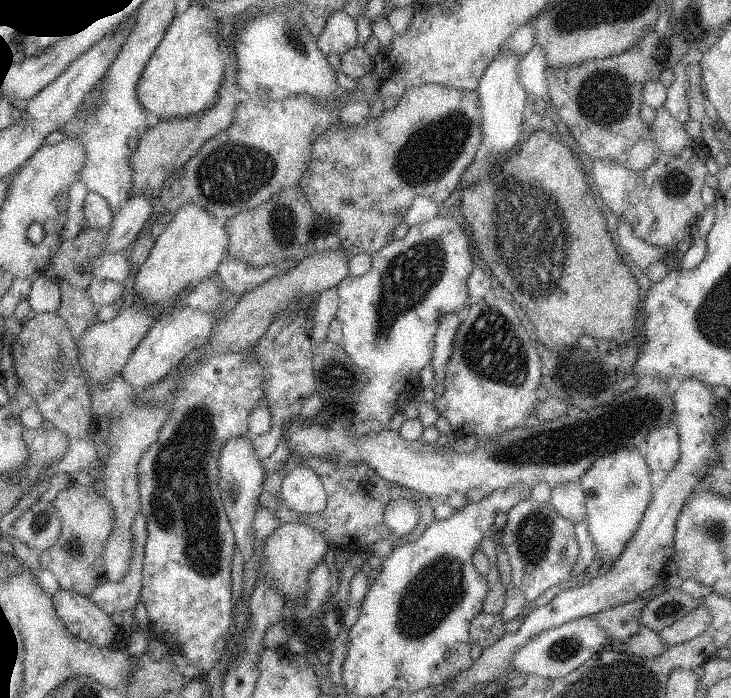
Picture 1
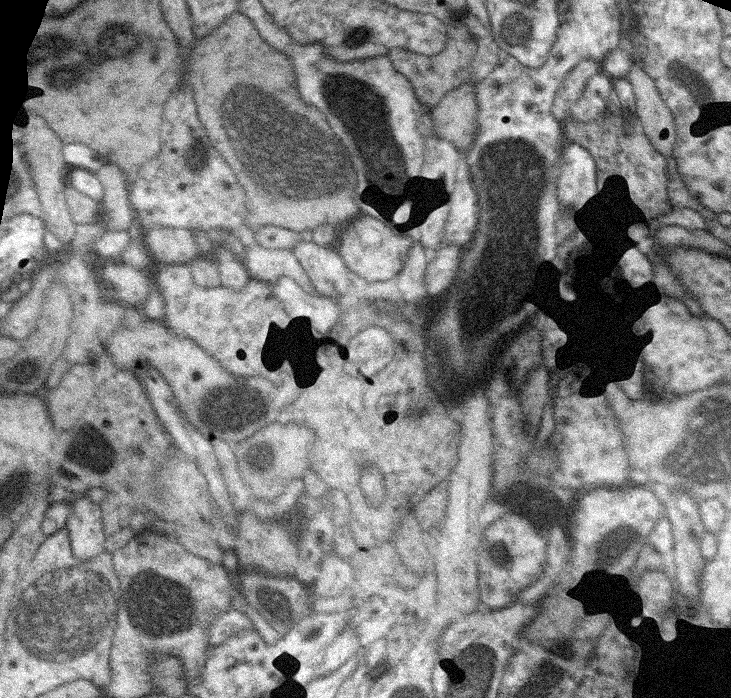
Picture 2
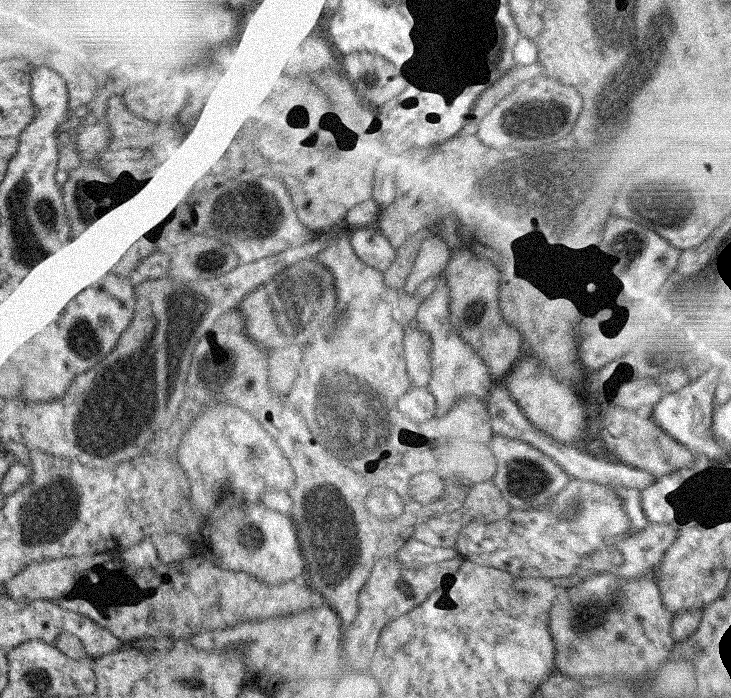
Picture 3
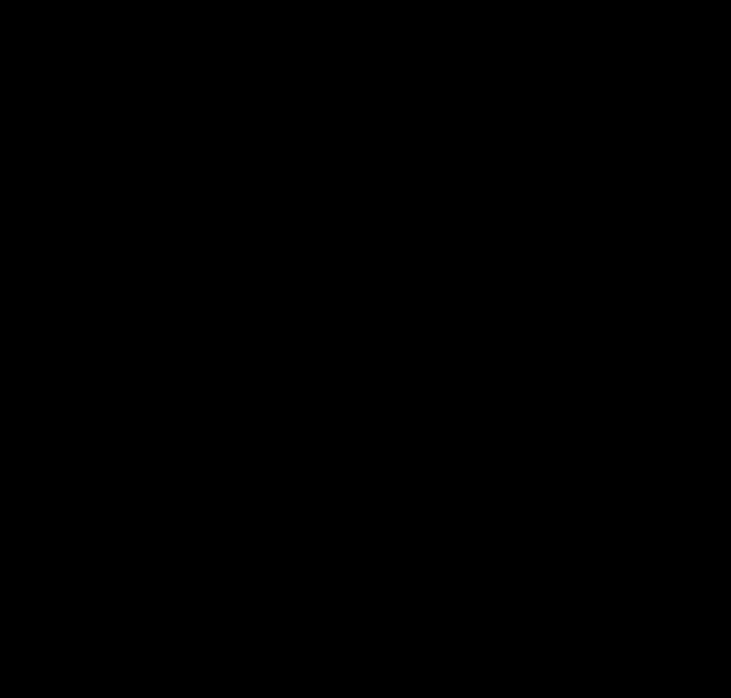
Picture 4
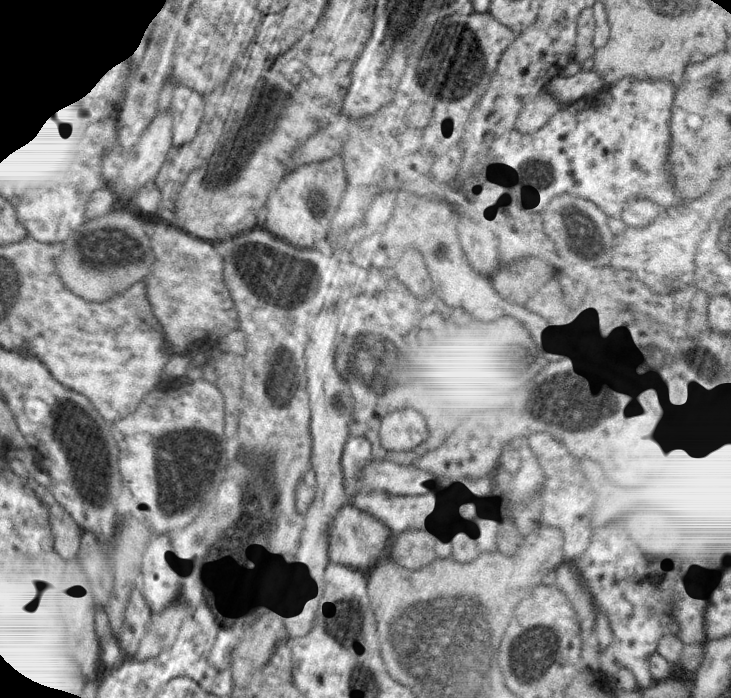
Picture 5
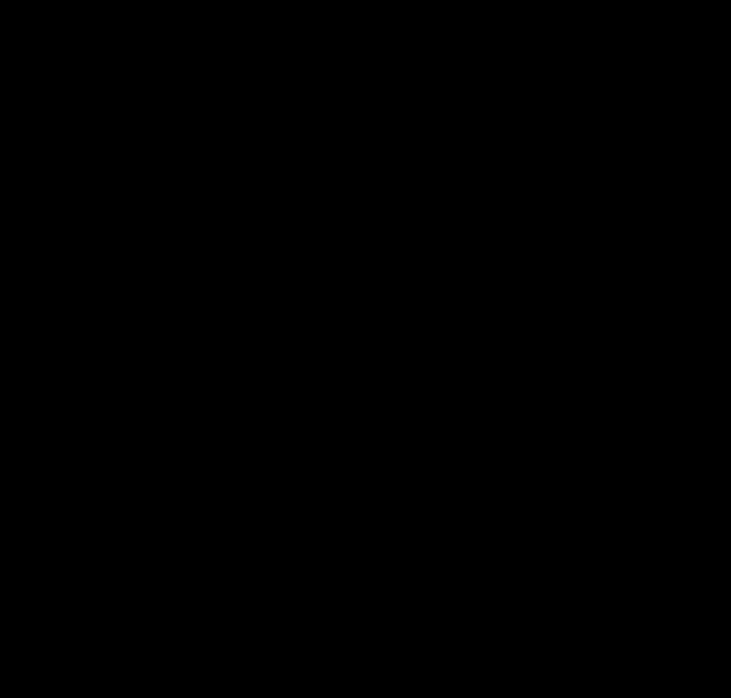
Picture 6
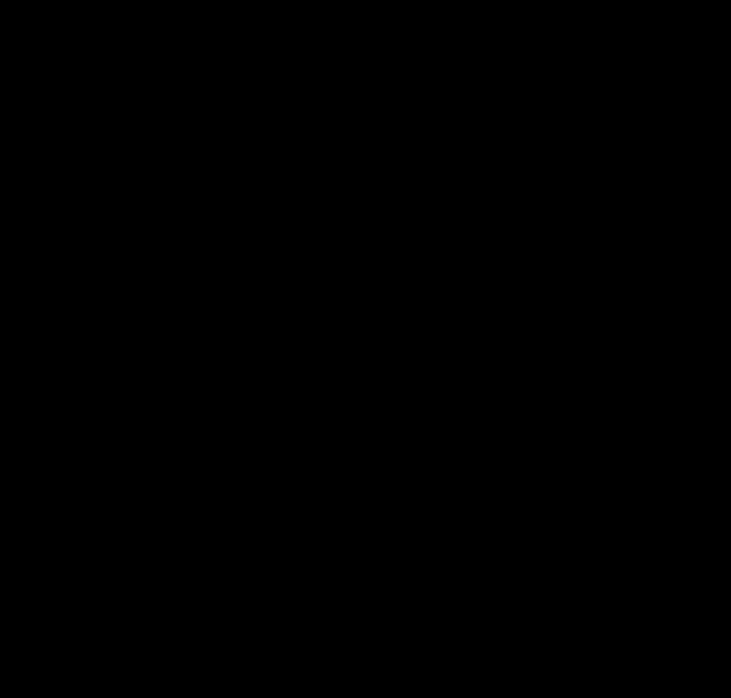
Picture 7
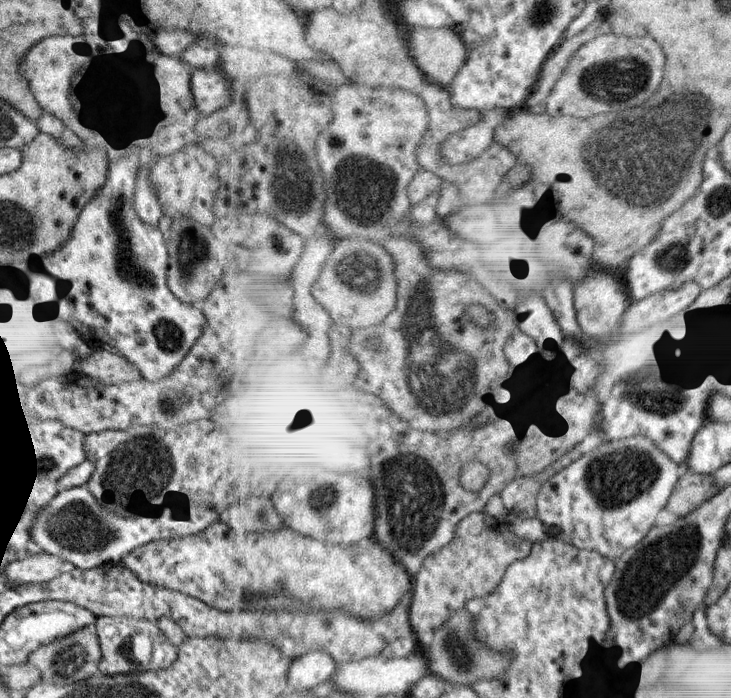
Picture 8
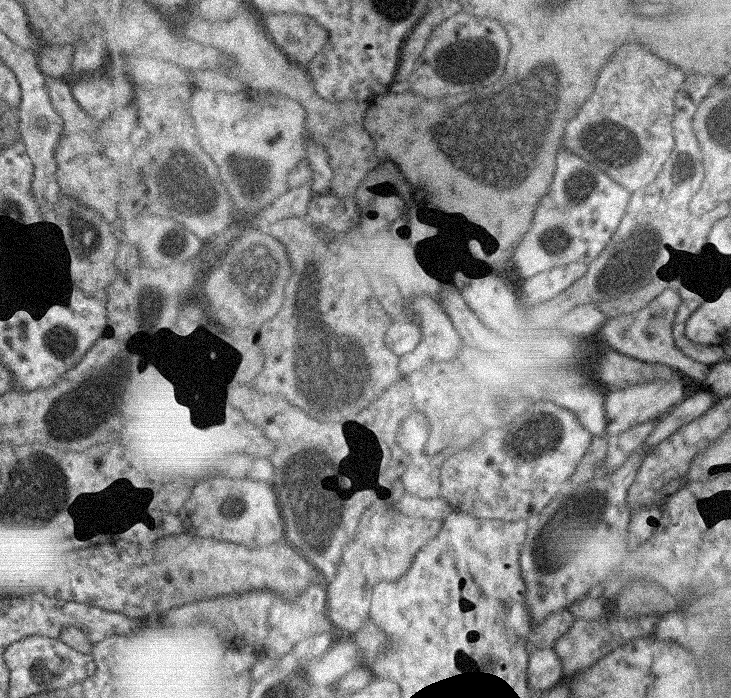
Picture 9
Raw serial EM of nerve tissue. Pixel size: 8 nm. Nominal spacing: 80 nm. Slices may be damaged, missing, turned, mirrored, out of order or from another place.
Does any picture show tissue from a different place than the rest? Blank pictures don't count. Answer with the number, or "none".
1

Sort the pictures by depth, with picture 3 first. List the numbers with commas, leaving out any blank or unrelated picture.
3, 9, 8, 5, 2

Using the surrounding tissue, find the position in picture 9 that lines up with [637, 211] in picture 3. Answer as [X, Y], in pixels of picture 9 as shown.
[582, 155]

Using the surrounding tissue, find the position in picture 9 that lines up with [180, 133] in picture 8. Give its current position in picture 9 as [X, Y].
[66, 142]

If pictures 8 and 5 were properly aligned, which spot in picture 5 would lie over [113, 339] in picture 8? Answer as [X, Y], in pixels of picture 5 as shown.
[569, 118]

